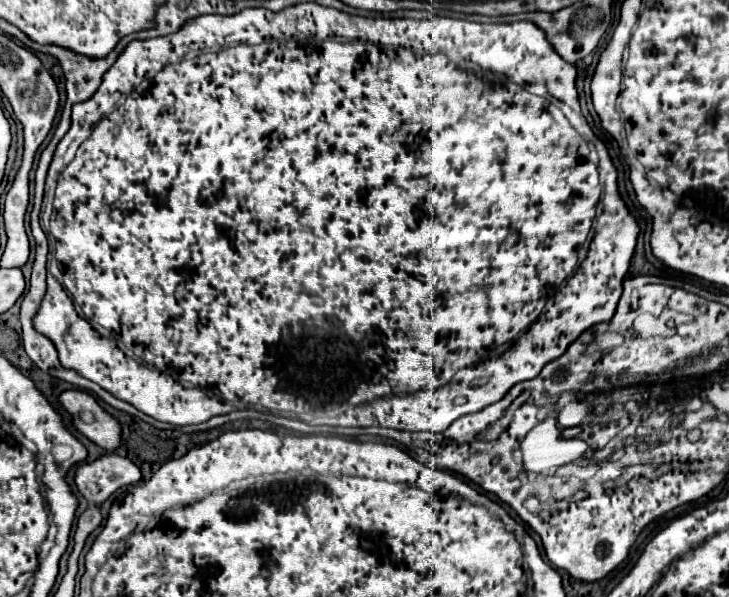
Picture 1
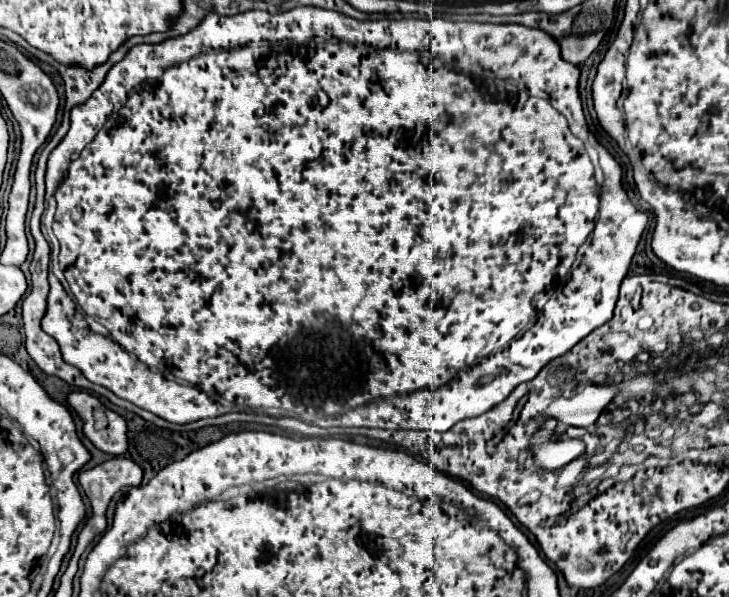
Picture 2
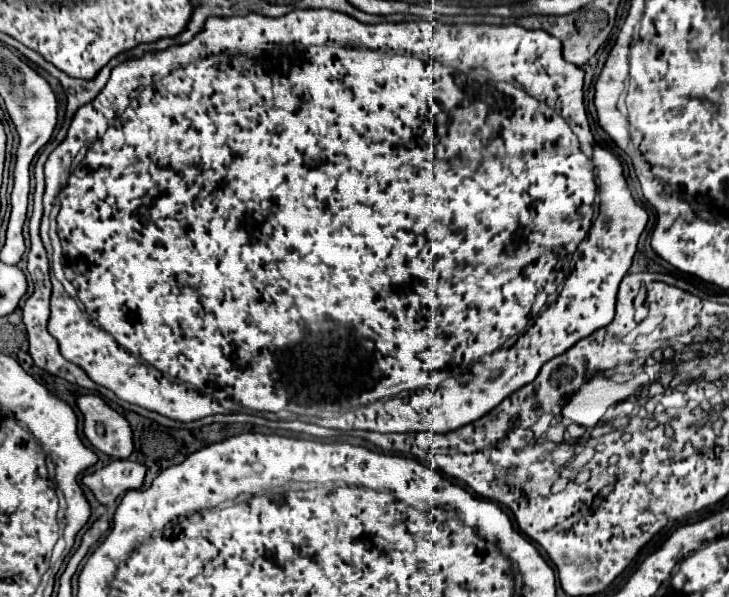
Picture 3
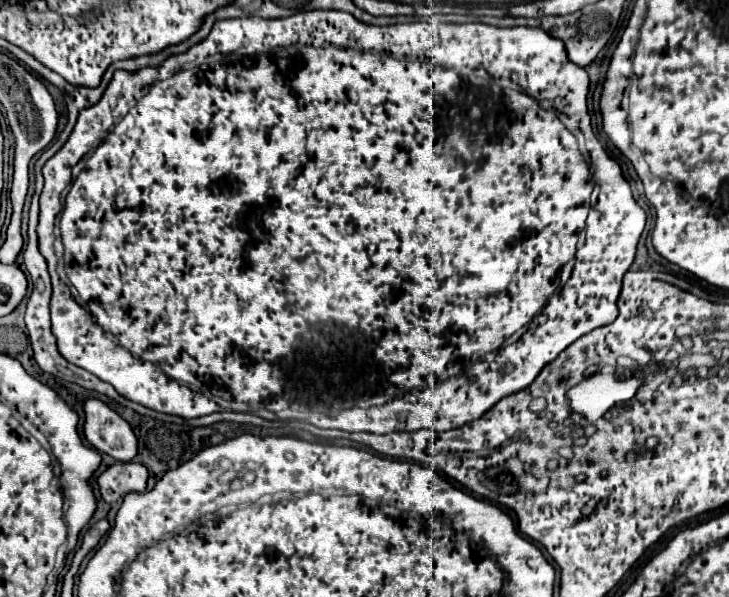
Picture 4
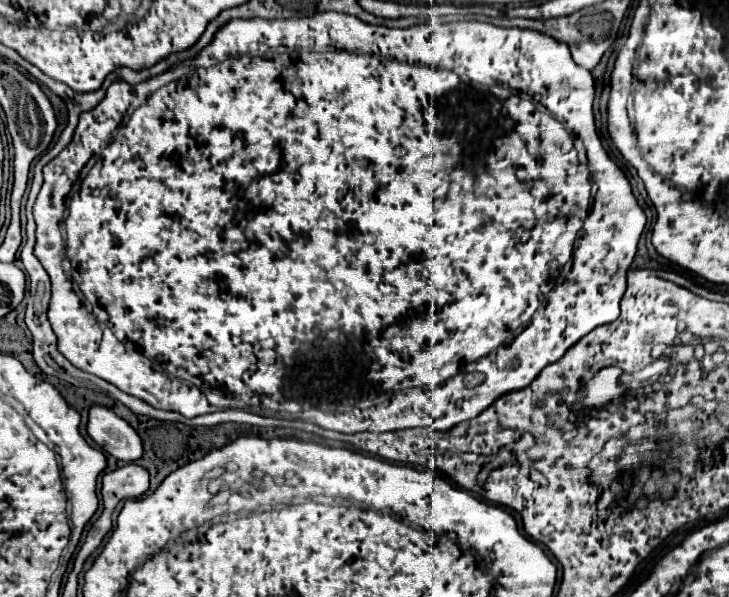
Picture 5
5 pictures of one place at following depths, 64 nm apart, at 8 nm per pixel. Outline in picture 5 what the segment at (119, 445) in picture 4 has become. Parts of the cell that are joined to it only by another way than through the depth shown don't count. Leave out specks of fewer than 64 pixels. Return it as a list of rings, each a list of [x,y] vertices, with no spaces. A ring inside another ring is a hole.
[[[94,404],[88,414],[88,436],[104,450],[106,454],[124,460],[134,462],[142,456],[142,440],[134,432],[134,428],[116,416],[110,408]]]

